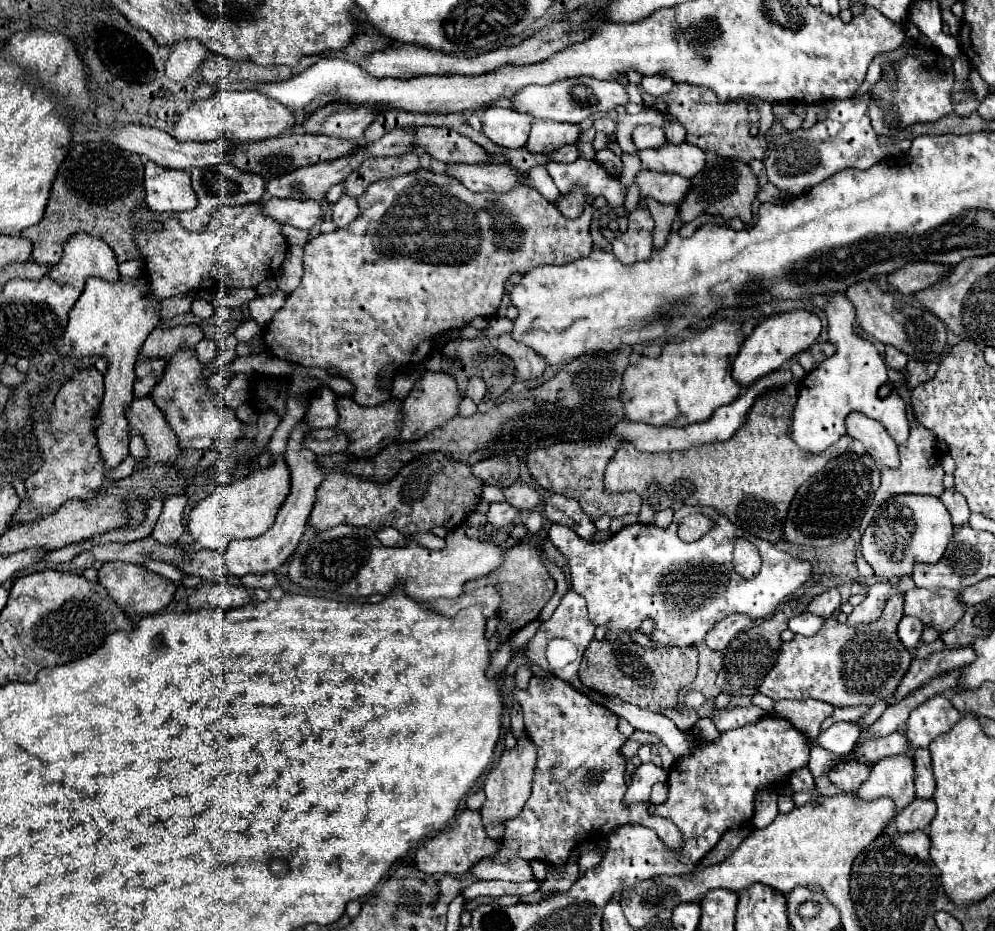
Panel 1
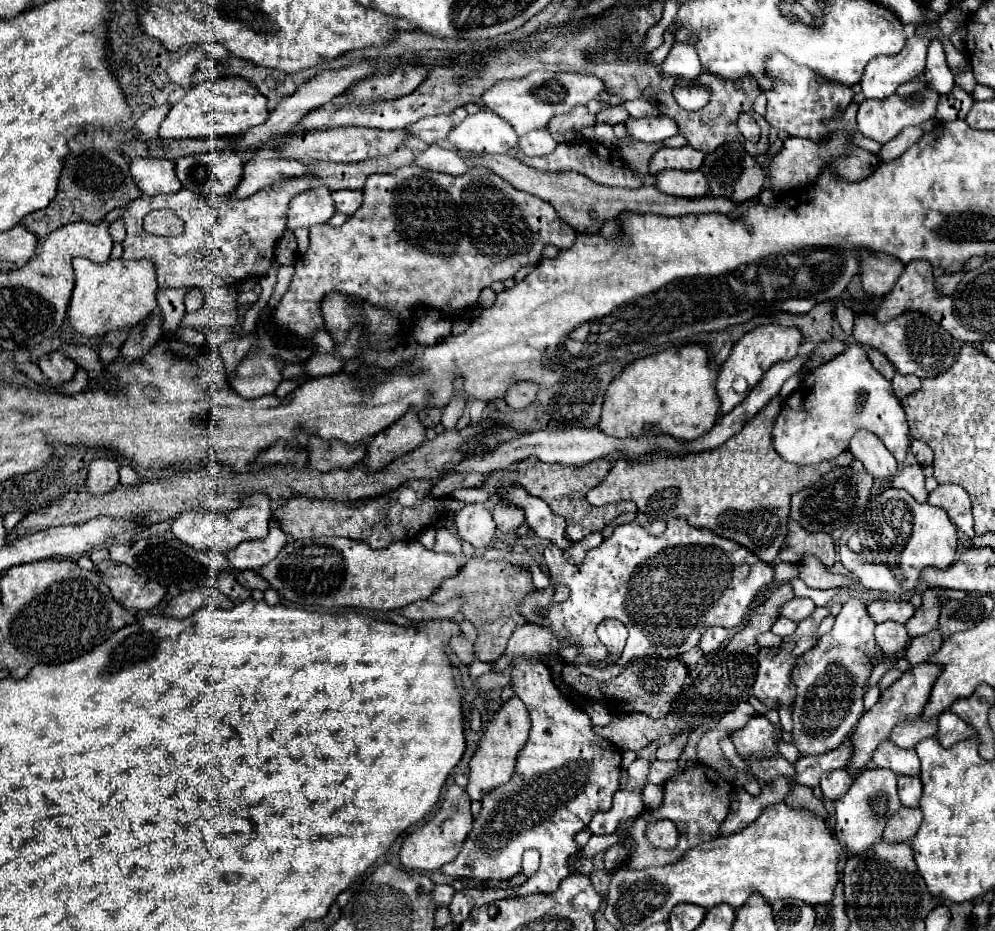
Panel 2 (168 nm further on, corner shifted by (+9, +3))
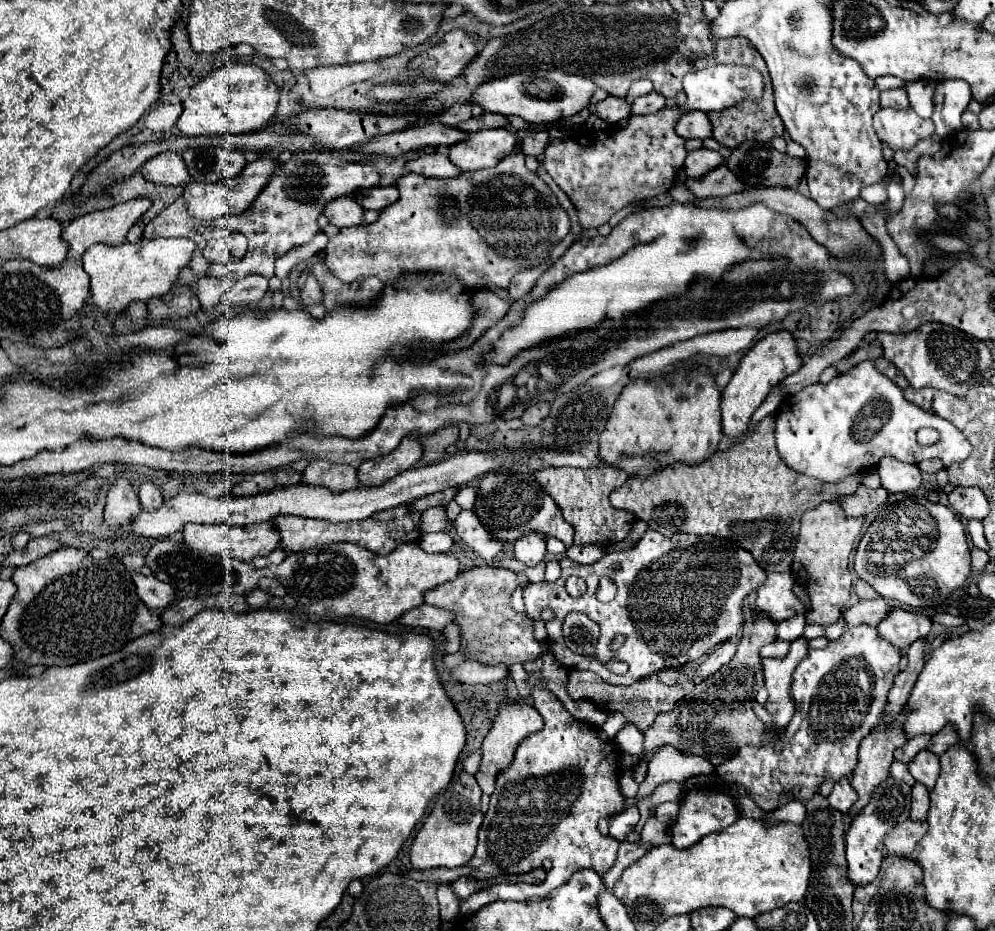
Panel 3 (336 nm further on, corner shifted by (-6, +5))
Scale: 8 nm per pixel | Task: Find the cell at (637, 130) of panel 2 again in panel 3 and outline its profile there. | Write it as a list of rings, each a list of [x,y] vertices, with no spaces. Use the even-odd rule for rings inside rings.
[[[689,112],[689,114],[683,114],[675,126],[677,134],[683,136],[683,138],[711,138],[711,122],[709,122],[709,116],[703,114],[703,112]]]

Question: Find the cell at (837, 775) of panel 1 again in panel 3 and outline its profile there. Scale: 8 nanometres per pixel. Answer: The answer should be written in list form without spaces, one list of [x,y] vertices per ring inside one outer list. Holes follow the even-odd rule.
[[[839,780],[839,782],[835,782],[831,794],[827,796],[827,802],[829,802],[835,810],[839,810],[839,812],[843,812],[843,814],[855,804],[855,800],[857,800],[857,794],[855,794],[853,786],[849,784],[849,780]]]

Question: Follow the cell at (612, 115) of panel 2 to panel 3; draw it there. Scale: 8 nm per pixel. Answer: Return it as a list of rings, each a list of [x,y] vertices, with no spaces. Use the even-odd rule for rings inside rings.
[[[651,92],[647,96],[639,96],[633,100],[633,114],[653,114],[665,108],[665,98],[657,92]]]

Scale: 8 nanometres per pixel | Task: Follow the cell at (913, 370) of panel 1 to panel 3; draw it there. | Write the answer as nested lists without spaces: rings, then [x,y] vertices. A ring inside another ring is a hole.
[[[907,388],[905,392],[905,398],[911,402],[911,404],[917,404],[919,408],[923,408],[925,412],[929,410],[931,412],[931,398],[935,396],[935,392],[929,392],[929,390],[915,390],[915,388]]]

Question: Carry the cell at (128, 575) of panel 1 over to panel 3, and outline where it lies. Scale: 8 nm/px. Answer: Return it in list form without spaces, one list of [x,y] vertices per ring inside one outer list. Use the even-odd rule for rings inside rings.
[[[133,574],[133,582],[137,586],[137,594],[139,598],[147,604],[149,610],[161,610],[167,608],[173,598],[175,598],[175,590],[171,584],[161,582],[155,576],[143,576],[143,574]]]

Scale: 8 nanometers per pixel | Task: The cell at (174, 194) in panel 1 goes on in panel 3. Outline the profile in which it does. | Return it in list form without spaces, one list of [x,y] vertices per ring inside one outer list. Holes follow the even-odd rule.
[[[161,152],[153,158],[149,158],[141,166],[141,174],[155,182],[155,184],[165,184],[165,186],[181,186],[189,182],[189,172],[181,160],[179,154],[175,152]]]

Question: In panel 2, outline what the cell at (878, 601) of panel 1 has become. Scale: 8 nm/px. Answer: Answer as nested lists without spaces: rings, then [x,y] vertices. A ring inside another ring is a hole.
[[[852,596],[836,616],[834,628],[798,660],[798,668],[792,676],[792,682],[798,688],[792,706],[792,734],[802,756],[822,754],[840,746],[858,724],[864,712],[862,688],[872,674],[872,664],[882,658],[874,640],[874,626],[872,618],[868,618],[866,604]]]

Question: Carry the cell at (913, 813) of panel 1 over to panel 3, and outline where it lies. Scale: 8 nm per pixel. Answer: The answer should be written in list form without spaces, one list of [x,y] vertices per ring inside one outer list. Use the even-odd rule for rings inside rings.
[[[905,820],[905,822],[897,824],[883,838],[885,854],[899,856],[899,858],[913,858],[915,850],[917,850],[917,842],[919,842],[919,838],[923,838],[925,832],[927,832],[927,822]]]

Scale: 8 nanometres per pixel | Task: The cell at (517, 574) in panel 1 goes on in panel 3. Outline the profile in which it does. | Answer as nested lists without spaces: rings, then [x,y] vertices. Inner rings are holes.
[[[477,566],[461,572],[455,580],[425,592],[425,602],[453,614],[453,624],[461,630],[461,654],[465,660],[483,662],[487,666],[531,662],[541,654],[541,644],[533,638],[529,616],[517,614],[511,608],[511,594],[519,586],[515,572],[493,566]]]

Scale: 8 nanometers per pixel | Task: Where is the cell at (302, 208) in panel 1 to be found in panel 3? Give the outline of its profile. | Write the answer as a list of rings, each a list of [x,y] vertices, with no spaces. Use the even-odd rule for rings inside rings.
[[[341,196],[325,206],[325,216],[331,224],[339,228],[351,228],[351,226],[363,226],[363,208],[353,196]]]

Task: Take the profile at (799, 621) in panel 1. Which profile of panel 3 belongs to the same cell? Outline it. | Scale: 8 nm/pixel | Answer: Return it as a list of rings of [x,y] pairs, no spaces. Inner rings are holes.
[[[799,614],[799,616],[793,616],[793,618],[787,618],[783,622],[777,624],[777,638],[779,640],[787,640],[787,642],[793,642],[797,638],[803,636],[805,628],[805,615]]]

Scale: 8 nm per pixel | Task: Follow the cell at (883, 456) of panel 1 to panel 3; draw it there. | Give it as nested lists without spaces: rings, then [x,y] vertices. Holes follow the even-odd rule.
[[[889,456],[879,462],[877,472],[881,476],[881,486],[893,494],[917,492],[923,482],[921,472],[915,464],[903,464],[903,462],[889,458]]]

